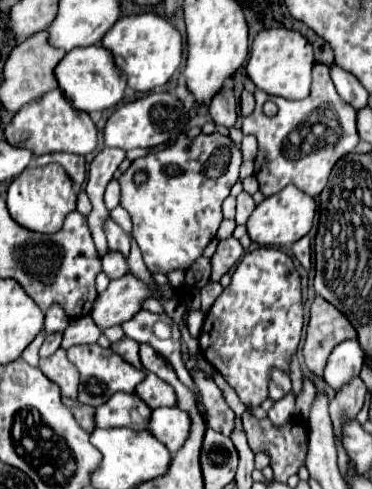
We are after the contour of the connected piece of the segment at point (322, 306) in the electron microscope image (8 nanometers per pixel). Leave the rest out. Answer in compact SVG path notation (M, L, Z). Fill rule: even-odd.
M320 295L310 305L310 323L308 335L304 341L304 363L316 377L322 377L322 371L328 363L334 347L346 339L356 339L354 327L350 321Z

